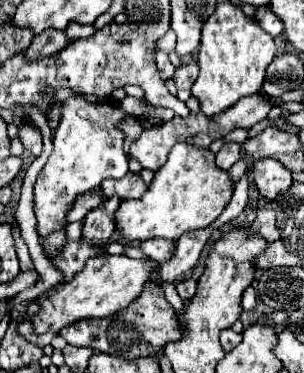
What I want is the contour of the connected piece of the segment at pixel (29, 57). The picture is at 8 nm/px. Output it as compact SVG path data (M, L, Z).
M58 29L42 31L34 37L32 45L24 51L24 57L26 57L26 61L36 61L36 57L50 57L66 45L68 45L68 41L62 31L58 31Z

